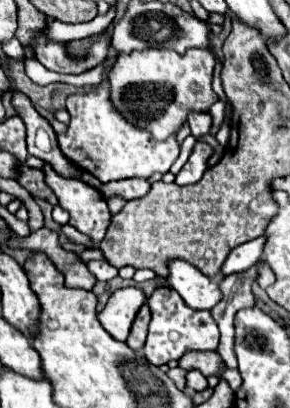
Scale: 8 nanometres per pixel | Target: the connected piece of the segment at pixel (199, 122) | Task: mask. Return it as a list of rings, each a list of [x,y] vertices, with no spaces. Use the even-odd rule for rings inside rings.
[[[192,111],[188,115],[188,125],[192,129],[192,135],[198,137],[198,135],[206,135],[210,131],[210,115],[208,113],[202,113],[202,111]]]

